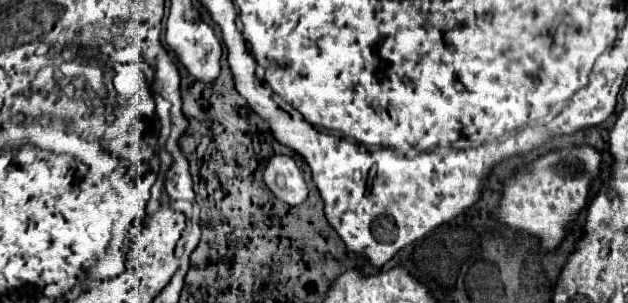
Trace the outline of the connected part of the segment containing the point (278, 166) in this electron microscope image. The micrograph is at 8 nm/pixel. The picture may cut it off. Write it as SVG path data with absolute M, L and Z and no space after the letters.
M289 155L271 157L265 167L263 179L271 193L287 205L301 205L309 195L305 179Z

